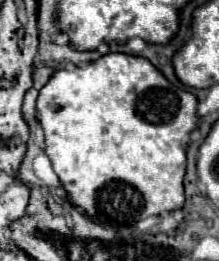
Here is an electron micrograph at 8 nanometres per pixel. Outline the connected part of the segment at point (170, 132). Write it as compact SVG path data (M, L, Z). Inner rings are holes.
M106 54L84 68L58 70L40 90L36 108L46 138L46 154L56 174L70 200L90 216L110 226L134 226L152 214L164 214L184 206L186 148L192 130L198 126L198 98L168 82L148 58Z

